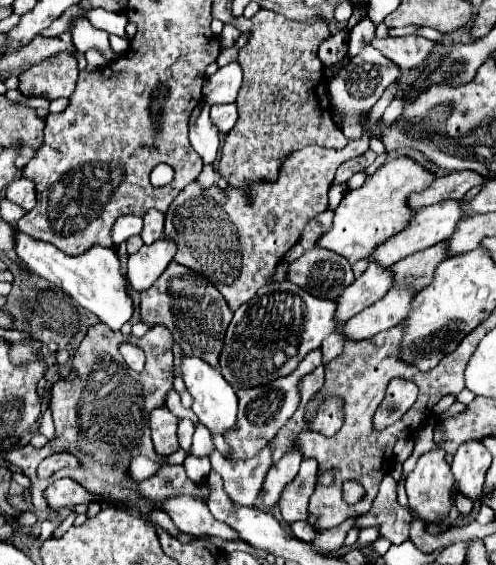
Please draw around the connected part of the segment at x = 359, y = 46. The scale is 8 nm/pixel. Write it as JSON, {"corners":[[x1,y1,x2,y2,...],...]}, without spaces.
{"corners":[[365,18,349,32,349,58,357,56,365,46,369,46,375,38,375,24]]}

